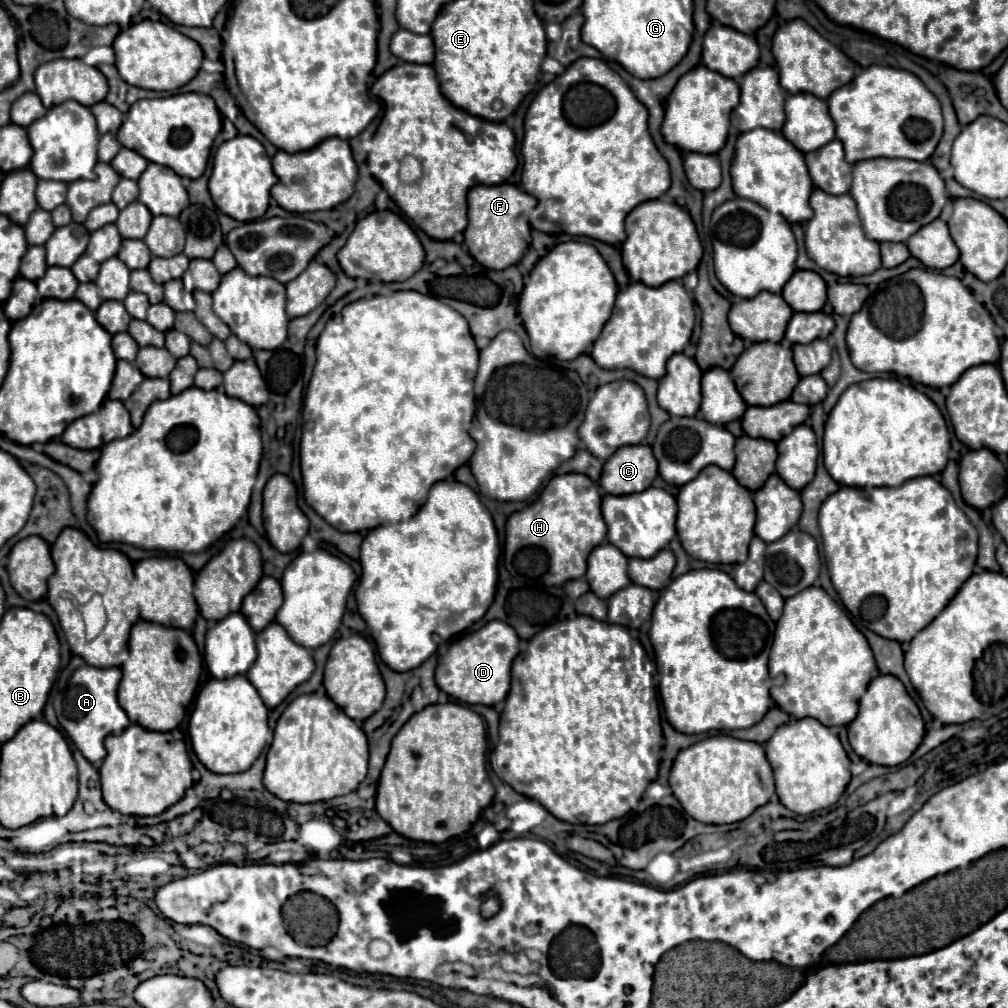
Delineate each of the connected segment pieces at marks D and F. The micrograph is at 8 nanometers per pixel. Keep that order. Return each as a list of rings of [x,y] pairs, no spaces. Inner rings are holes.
[[[493,620],[485,624],[481,630],[467,634],[459,640],[453,640],[449,644],[449,650],[441,656],[437,664],[435,682],[439,690],[453,696],[455,700],[461,700],[465,704],[495,706],[503,702],[509,692],[511,662],[517,656],[517,652],[519,652],[517,632],[501,620]]]
[[[513,184],[499,186],[475,186],[467,194],[469,202],[469,226],[465,230],[465,244],[469,254],[485,268],[505,270],[517,264],[531,242],[531,228],[527,222],[529,212],[537,200]]]

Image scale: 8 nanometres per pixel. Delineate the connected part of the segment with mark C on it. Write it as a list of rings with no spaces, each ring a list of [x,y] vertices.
[[[625,446],[619,448],[603,466],[601,488],[607,494],[623,496],[643,492],[657,476],[657,460],[649,446]]]

